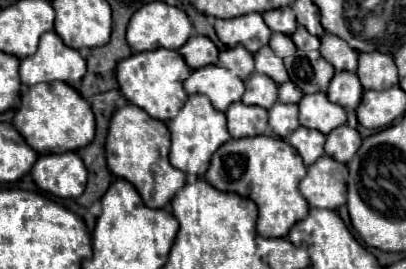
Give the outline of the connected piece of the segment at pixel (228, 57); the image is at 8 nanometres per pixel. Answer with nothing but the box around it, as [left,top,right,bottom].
[219,45,253,81]

